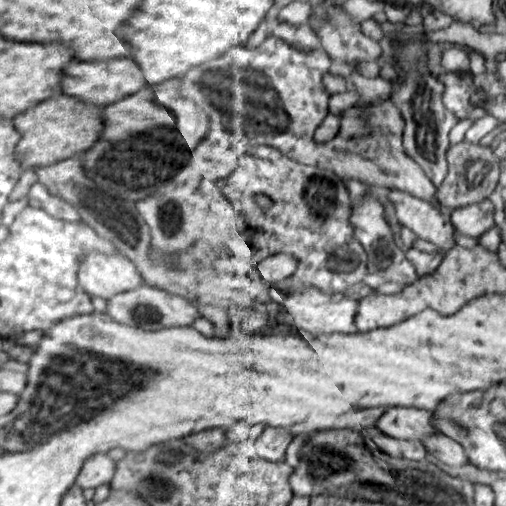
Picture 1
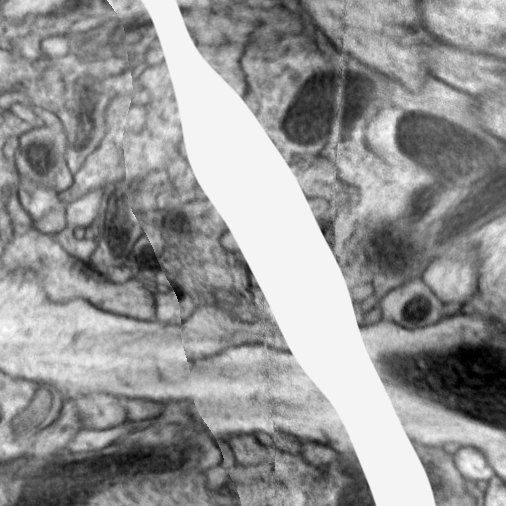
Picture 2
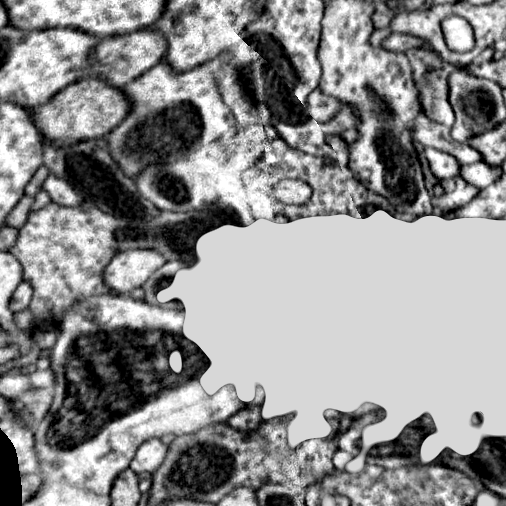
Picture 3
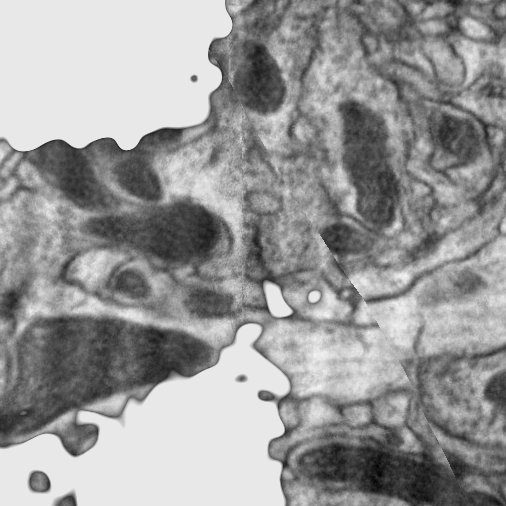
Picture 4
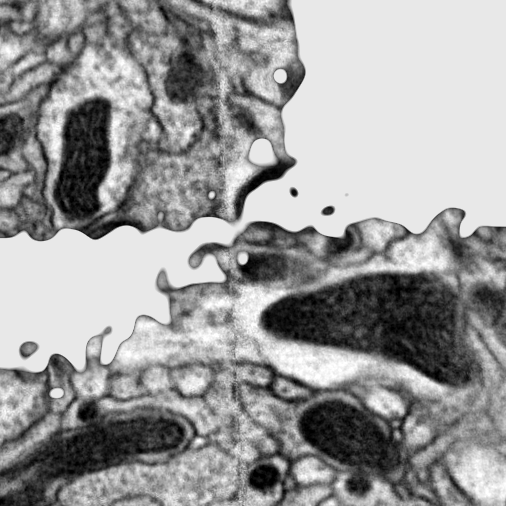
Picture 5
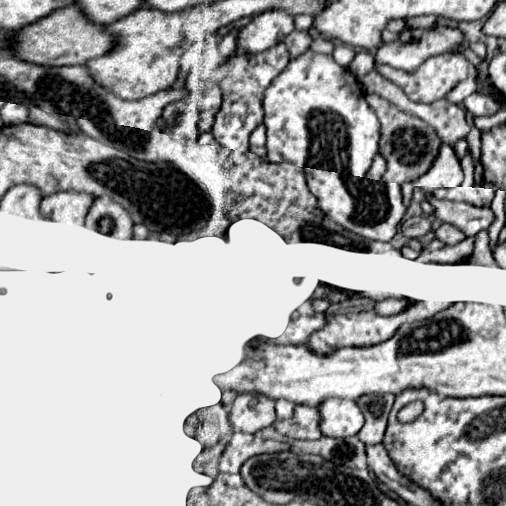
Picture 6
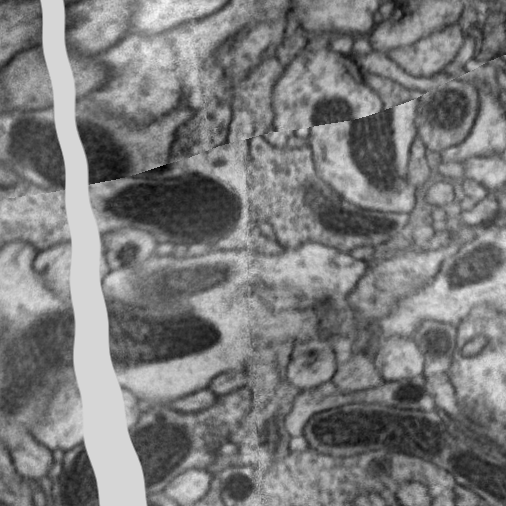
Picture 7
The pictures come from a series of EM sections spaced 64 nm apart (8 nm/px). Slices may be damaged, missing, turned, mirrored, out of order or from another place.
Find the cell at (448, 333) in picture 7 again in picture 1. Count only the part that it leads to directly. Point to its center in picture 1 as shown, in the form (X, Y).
(446, 450)

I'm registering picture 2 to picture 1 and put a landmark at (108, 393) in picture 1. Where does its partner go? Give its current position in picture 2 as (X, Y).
(450, 392)

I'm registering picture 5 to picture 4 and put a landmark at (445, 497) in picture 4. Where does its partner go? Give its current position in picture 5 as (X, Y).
(38, 475)

